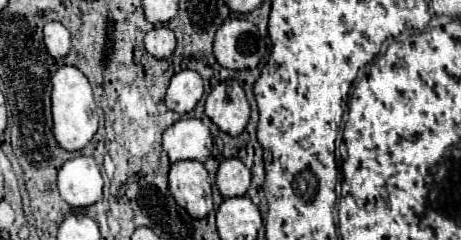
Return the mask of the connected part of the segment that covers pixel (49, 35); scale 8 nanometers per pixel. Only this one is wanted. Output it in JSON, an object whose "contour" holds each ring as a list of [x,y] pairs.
{"contour":[[[51,21],[45,25],[45,45],[49,49],[49,53],[59,59],[59,57],[65,57],[71,49],[71,35],[69,31],[63,27],[63,23],[59,21]]]}

